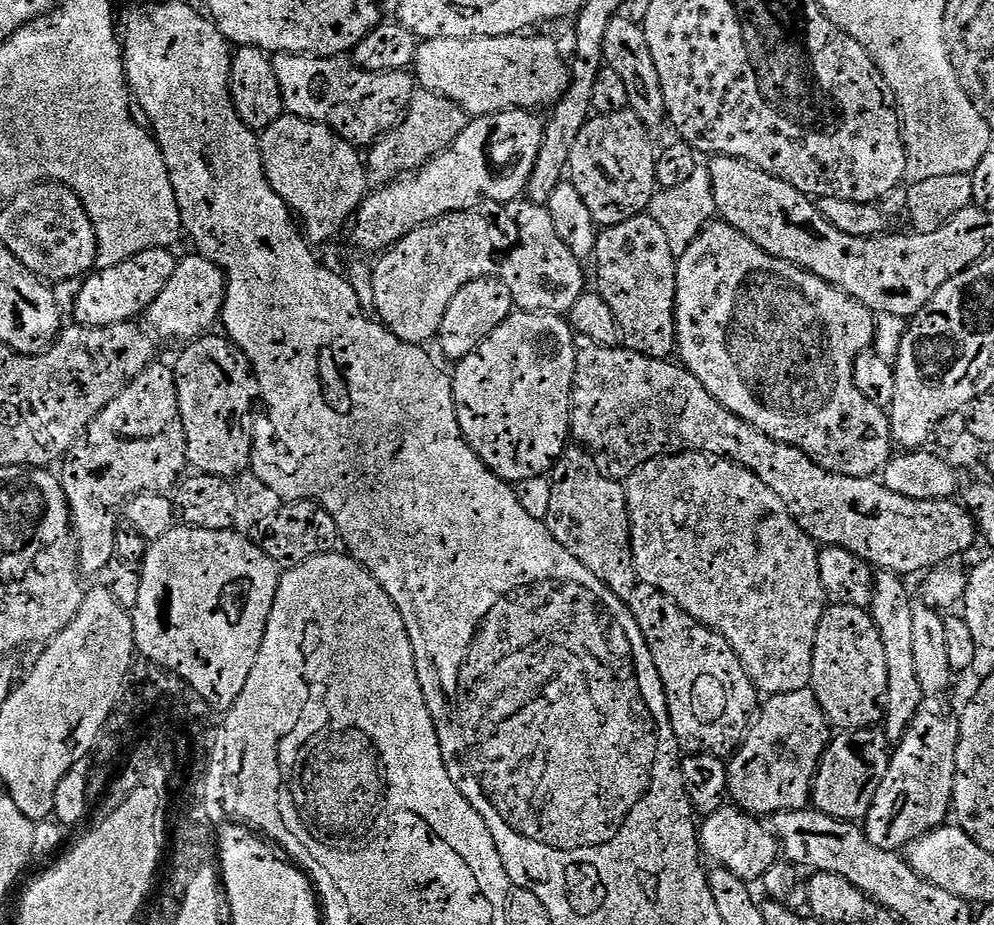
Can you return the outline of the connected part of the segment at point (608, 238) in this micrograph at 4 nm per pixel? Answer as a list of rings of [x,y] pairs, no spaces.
[[[650,215],[635,216],[616,224],[616,232],[603,229],[596,238],[596,284],[601,298],[610,306],[616,319],[623,347],[632,352],[643,352],[656,360],[668,360],[676,348],[676,255],[666,242],[662,226]]]

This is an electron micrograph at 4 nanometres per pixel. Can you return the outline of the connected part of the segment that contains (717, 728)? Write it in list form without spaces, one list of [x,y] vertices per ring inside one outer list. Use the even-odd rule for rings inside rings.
[[[652,594],[648,609],[641,611],[638,619],[668,695],[668,713],[676,739],[693,740],[712,754],[735,753],[750,727],[748,699],[752,688],[754,692],[754,682],[731,642],[700,624],[663,594]]]

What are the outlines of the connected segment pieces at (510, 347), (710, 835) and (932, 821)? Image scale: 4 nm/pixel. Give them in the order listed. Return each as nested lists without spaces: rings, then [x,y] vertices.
[[[523,310],[513,311],[511,316],[505,318],[502,326],[494,330],[470,355],[455,365],[456,372],[451,373],[452,393],[456,403],[456,413],[460,429],[468,445],[472,447],[486,462],[486,466],[496,476],[501,476],[503,480],[517,482],[516,480],[532,480],[535,476],[547,477],[551,473],[556,461],[564,455],[570,444],[570,429],[572,426],[572,386],[576,382],[576,338],[572,331],[571,324],[563,315],[555,312],[526,312]]]
[[[725,806],[703,817],[698,828],[703,855],[713,860],[717,869],[733,872],[749,882],[759,881],[766,870],[778,859],[778,841],[759,819],[740,811],[735,806]]]
[[[921,714],[912,719],[912,724],[904,734],[904,739],[899,741],[900,748],[891,753],[888,762],[888,773],[882,778],[882,786],[878,786],[878,794],[870,806],[866,817],[866,831],[870,842],[874,846],[889,850],[900,850],[915,840],[917,836],[939,828],[949,819],[953,811],[952,795],[956,785],[956,755],[958,754],[958,738],[960,725],[955,719],[939,720],[936,716]]]

